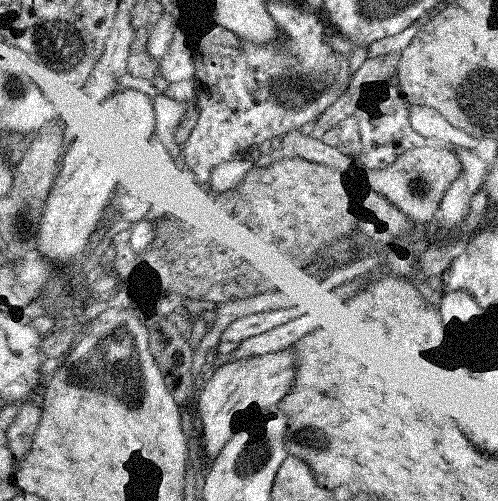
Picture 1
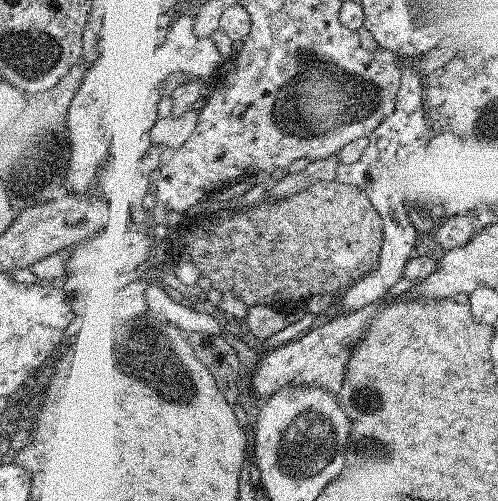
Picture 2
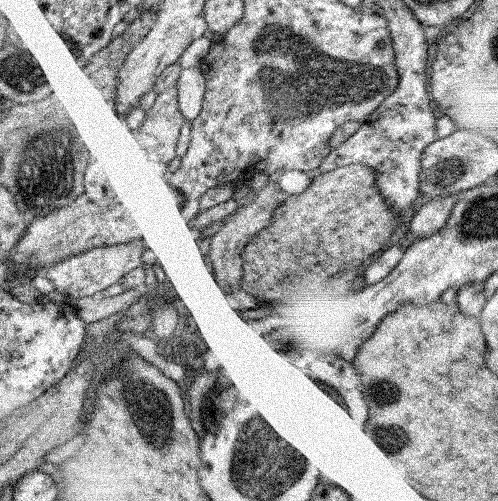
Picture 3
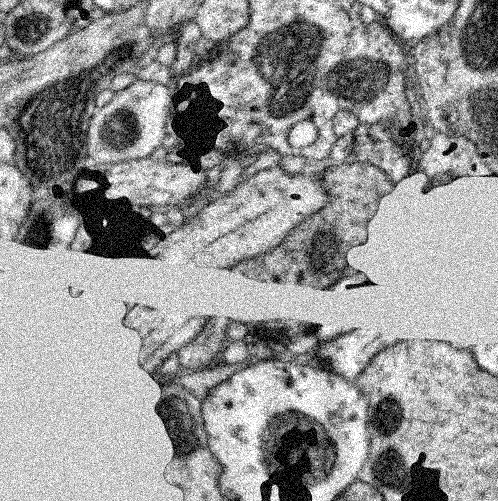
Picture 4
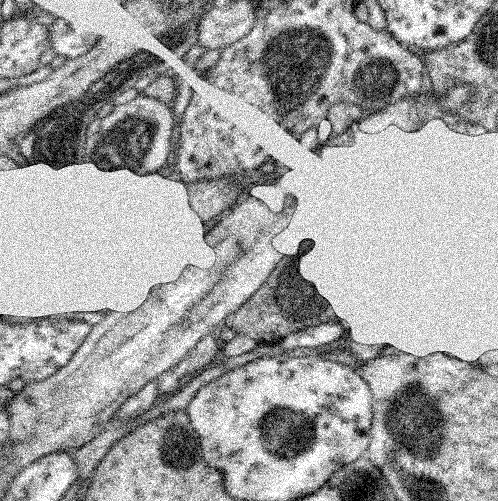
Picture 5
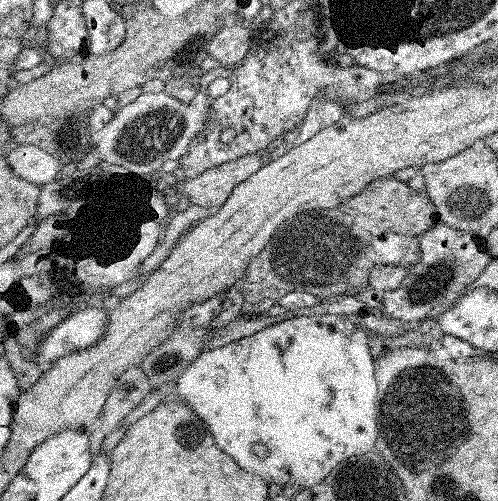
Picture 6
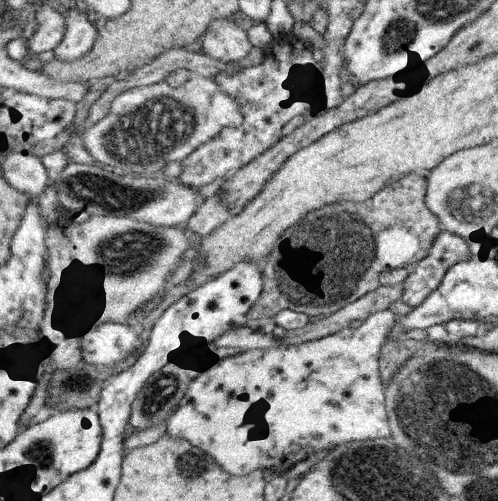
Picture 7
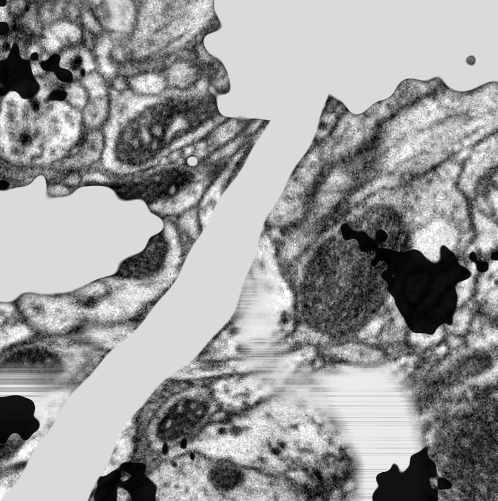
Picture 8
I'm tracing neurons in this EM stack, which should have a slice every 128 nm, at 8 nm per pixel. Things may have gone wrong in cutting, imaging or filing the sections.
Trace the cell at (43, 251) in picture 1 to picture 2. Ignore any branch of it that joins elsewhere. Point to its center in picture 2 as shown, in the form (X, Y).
(99, 111)

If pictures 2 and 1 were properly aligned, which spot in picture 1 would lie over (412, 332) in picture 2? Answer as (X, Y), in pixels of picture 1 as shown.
(397, 336)

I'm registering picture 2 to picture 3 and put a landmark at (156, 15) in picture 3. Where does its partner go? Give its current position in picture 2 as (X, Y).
(173, 24)

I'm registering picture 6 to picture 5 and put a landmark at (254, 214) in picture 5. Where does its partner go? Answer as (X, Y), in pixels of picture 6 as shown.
(252, 201)

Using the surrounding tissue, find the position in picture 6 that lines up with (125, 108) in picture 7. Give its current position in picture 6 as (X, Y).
(144, 114)

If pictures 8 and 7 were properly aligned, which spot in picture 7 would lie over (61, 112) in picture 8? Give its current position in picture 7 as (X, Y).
(54, 106)

